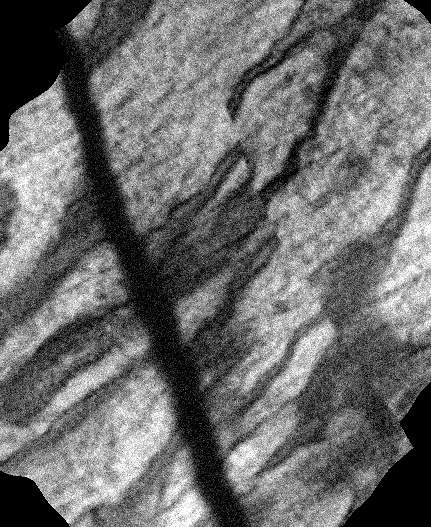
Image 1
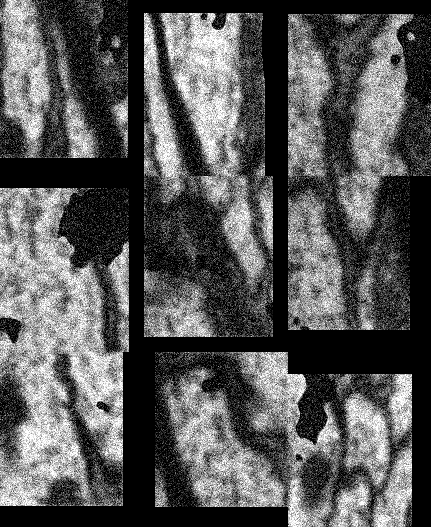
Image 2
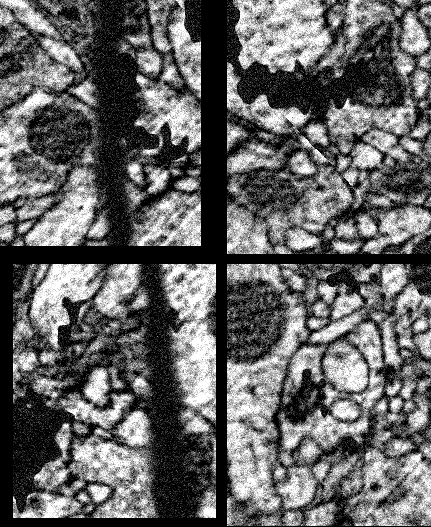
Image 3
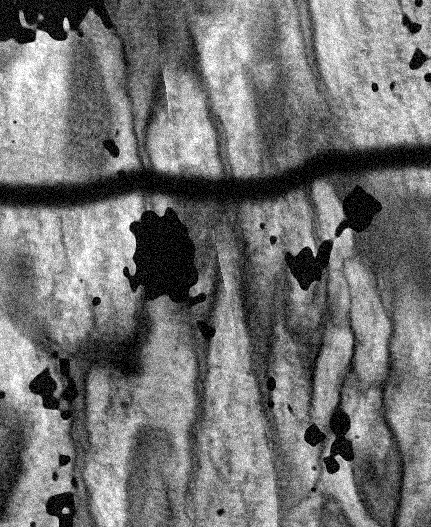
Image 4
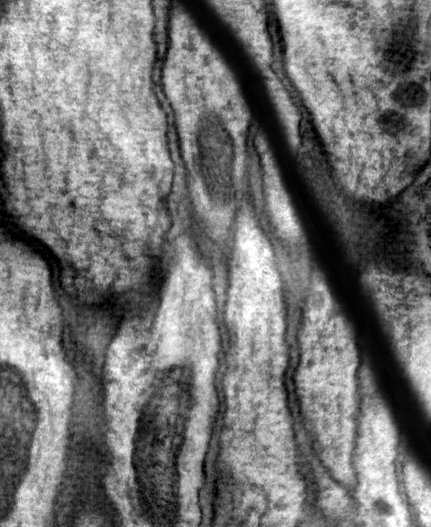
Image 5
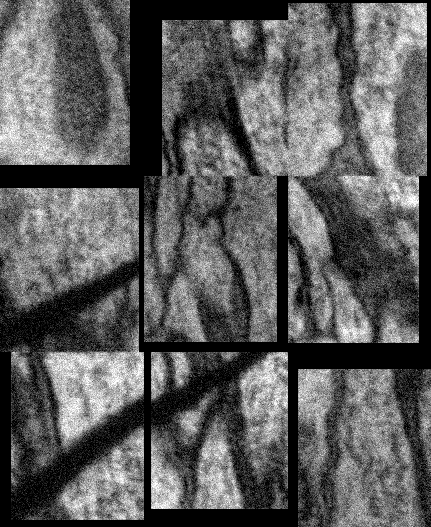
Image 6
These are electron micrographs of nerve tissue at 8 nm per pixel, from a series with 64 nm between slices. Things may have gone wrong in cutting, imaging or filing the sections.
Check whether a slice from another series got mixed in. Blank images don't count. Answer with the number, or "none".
3

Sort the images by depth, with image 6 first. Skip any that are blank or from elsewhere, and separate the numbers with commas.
6, 4, 2, 1, 5

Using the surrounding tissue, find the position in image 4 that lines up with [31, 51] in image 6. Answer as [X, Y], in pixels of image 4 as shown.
[40, 81]

